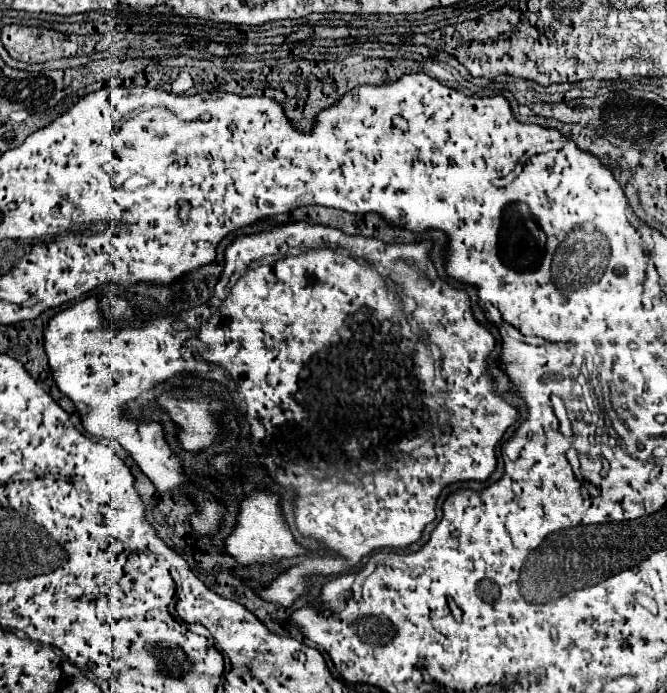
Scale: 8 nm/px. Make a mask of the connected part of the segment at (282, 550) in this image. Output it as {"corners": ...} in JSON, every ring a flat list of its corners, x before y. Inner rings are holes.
{"corners":[[254,490,242,500,238,524,236,524,234,532,226,538,226,550,242,566,250,566,254,562,260,562,260,564,278,562,278,558,294,558,294,556,306,552,300,544,294,542,294,536,290,534,286,522,284,522,280,506,278,506,278,496,268,490]]}

